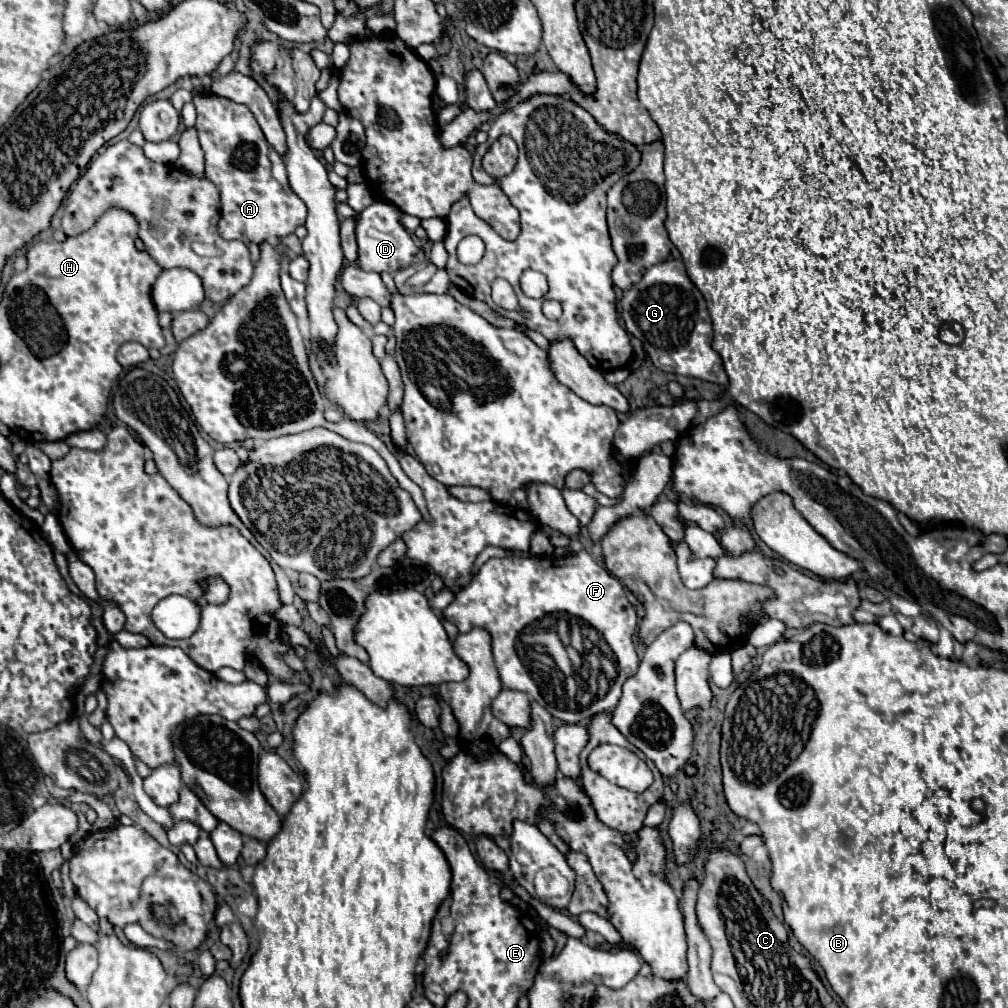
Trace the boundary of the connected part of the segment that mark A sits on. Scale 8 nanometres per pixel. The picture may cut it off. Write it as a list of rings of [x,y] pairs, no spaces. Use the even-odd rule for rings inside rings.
[[[205,92],[193,96],[193,104],[197,108],[195,130],[205,152],[205,178],[221,192],[223,216],[219,220],[219,234],[225,240],[261,244],[269,238],[285,238],[297,226],[305,224],[307,206],[303,200],[271,176],[269,144],[251,110],[245,104],[235,104],[233,100]]]

